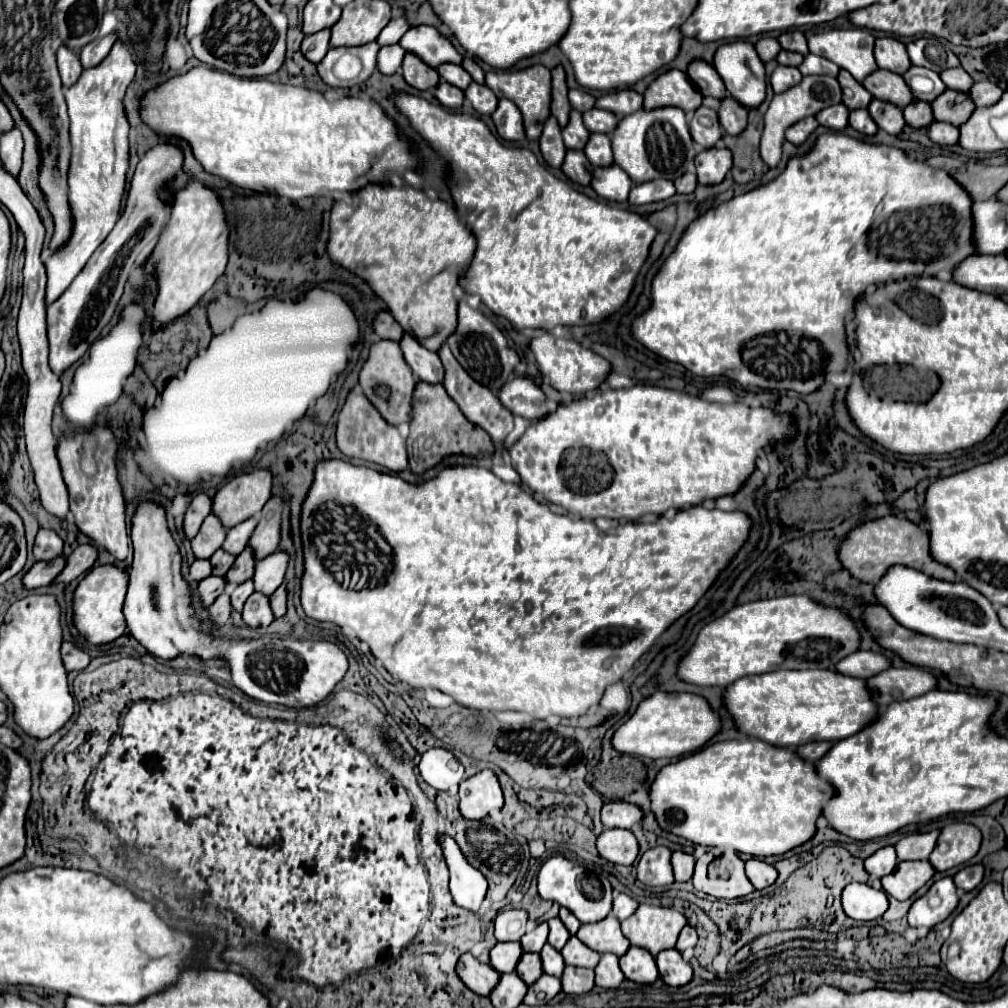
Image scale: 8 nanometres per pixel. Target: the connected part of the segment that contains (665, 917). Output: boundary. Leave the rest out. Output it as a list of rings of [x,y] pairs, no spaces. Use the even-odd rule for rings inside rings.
[[[640,905],[632,917],[622,923],[622,933],[636,947],[648,949],[652,955],[676,945],[678,933],[686,925],[686,917],[670,907]]]

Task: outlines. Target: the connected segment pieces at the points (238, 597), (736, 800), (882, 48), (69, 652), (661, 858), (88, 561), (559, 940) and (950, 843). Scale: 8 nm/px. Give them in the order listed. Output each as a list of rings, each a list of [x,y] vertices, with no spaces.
[[[244,581],[242,585],[238,585],[238,587],[232,591],[232,595],[230,595],[232,609],[234,609],[234,611],[242,611],[244,601],[246,601],[252,593],[254,593],[254,589],[252,589],[252,581]]]
[[[760,739],[720,741],[690,753],[676,763],[668,763],[656,773],[648,791],[650,809],[662,831],[684,837],[694,845],[740,851],[752,857],[782,855],[806,843],[816,831],[816,819],[824,801],[832,795],[834,789],[816,775],[812,765],[804,765],[792,749],[774,747]]]
[[[894,37],[876,39],[874,57],[876,57],[876,63],[880,69],[886,69],[886,71],[892,71],[898,75],[904,75],[908,71],[908,67],[912,65],[904,43],[900,43]]]
[[[68,641],[60,649],[60,657],[66,671],[84,671],[90,663],[90,655],[86,655],[74,643],[68,643]]]
[[[668,847],[648,849],[638,861],[638,867],[636,867],[638,879],[650,887],[670,885],[674,881],[670,855],[672,855],[672,851]]]
[[[80,545],[78,549],[74,549],[72,555],[68,555],[68,561],[66,561],[64,569],[58,573],[58,577],[54,579],[54,583],[74,581],[76,577],[86,573],[94,565],[96,557],[98,557],[98,551],[92,545]]]
[[[558,917],[550,919],[550,921],[548,921],[548,925],[550,925],[548,943],[550,943],[550,945],[556,949],[556,951],[560,951],[560,949],[566,945],[566,941],[568,941],[570,933],[568,933],[568,929],[564,927],[564,923],[562,923]]]
[[[950,823],[942,829],[934,851],[930,853],[930,863],[936,871],[948,871],[968,859],[972,859],[980,849],[982,833],[970,823]]]

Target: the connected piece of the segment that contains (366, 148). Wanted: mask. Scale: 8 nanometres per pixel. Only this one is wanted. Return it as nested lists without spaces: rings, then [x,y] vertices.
[[[192,67],[188,73],[172,77],[166,83],[146,91],[144,97],[140,97],[140,119],[156,135],[184,139],[190,145],[194,157],[204,167],[204,171],[208,171],[212,175],[218,175],[218,177],[222,177],[222,179],[226,179],[226,181],[230,181],[230,183],[234,183],[238,187],[252,189],[252,191],[258,191],[258,193],[270,193],[270,195],[278,195],[278,197],[288,197],[288,199],[316,197],[322,191],[350,191],[352,193],[352,191],[364,187],[370,181],[380,181],[382,183],[386,173],[402,173],[404,169],[414,169],[416,167],[416,159],[412,157],[408,143],[402,137],[398,137],[394,123],[386,117],[386,113],[374,101],[352,99],[352,97],[344,97],[344,99],[338,99],[338,101],[328,101],[322,93],[312,91],[312,89],[304,89],[304,87],[280,89],[278,85],[274,85],[274,83],[270,83],[266,79],[242,79],[242,77],[230,75],[226,71],[210,69],[210,67]]]

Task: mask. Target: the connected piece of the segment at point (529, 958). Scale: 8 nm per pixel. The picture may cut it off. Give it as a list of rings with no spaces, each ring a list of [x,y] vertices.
[[[524,953],[516,965],[516,973],[526,981],[526,985],[532,985],[542,975],[542,963],[538,953]]]

